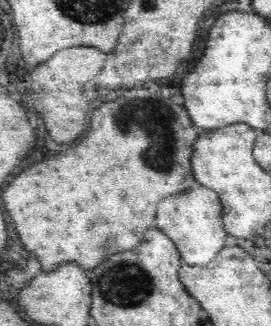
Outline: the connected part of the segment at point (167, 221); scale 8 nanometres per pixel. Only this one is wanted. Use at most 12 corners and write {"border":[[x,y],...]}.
{"border":[[198,185],[159,203],[183,263],[206,267],[228,236],[219,195]]}

